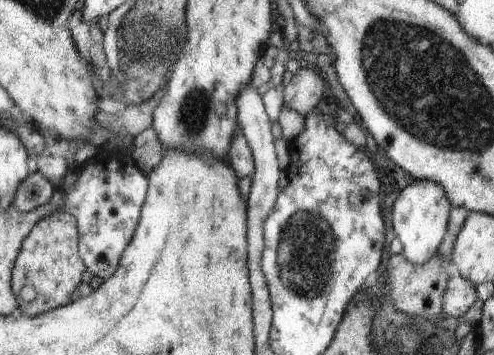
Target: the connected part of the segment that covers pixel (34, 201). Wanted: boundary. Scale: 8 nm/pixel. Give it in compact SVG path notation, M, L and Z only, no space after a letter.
M34 171L28 174L23 185L16 190L12 206L19 212L32 212L38 206L47 205L55 194L56 186L43 174Z

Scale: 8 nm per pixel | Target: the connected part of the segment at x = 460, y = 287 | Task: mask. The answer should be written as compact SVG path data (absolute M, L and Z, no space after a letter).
M460 276L450 277L442 295L443 314L462 320L476 299L476 288L471 282Z

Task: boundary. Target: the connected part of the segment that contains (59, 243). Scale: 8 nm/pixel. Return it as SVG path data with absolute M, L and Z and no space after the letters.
M61 211L52 213L36 224L23 242L23 248L16 258L15 272L11 275L11 289L18 296L18 313L35 317L67 305L72 300L72 294L80 286L86 270L78 251L76 218L72 214Z

